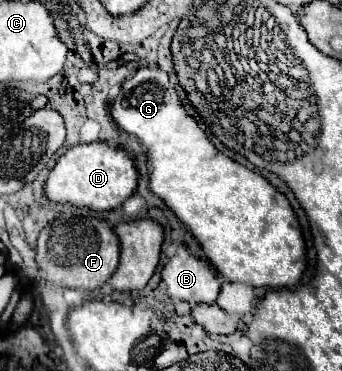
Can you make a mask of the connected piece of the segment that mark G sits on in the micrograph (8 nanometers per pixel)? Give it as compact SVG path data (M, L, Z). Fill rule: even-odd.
M154 68L154 72L136 70L128 80L124 80L116 100L110 102L110 114L120 130L134 134L142 142L150 162L152 194L162 198L174 216L190 230L218 274L226 276L230 282L242 282L254 288L294 286L300 280L306 268L304 236L288 200L260 174L230 160L214 148L194 118L182 110L182 104L176 96L176 90L170 86L166 72L158 68Z

